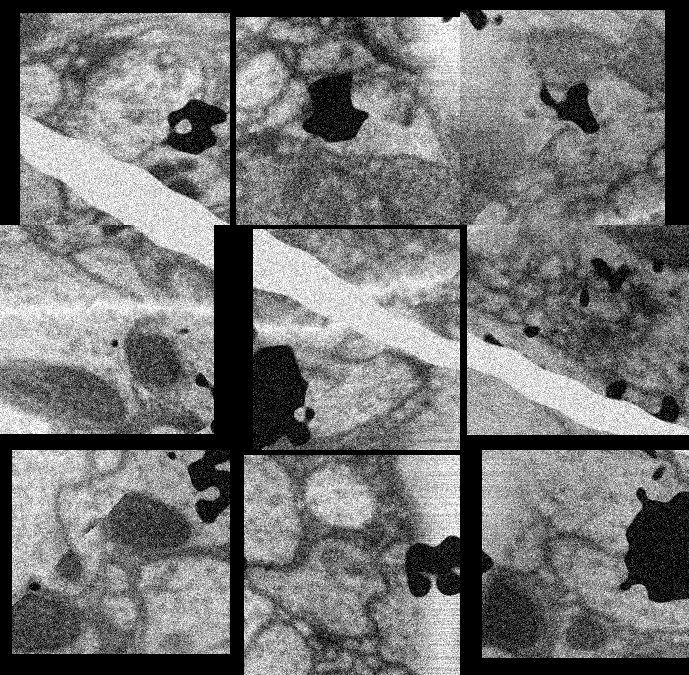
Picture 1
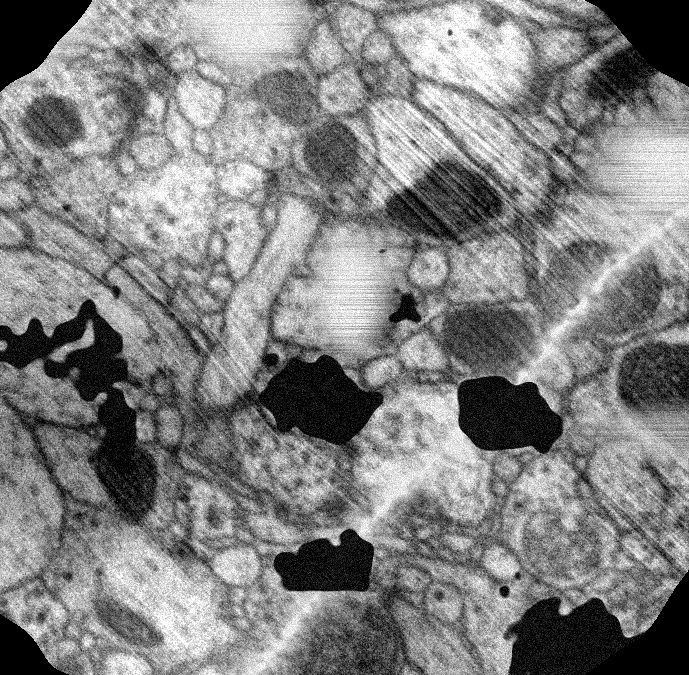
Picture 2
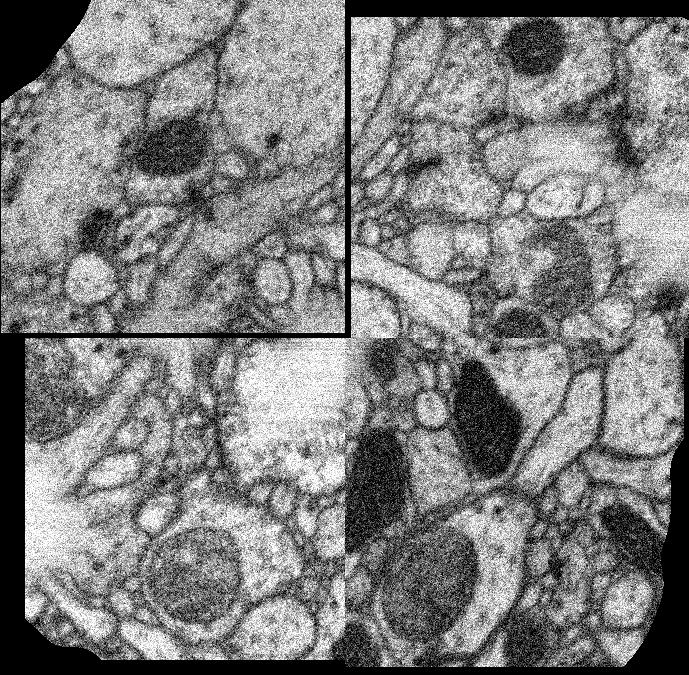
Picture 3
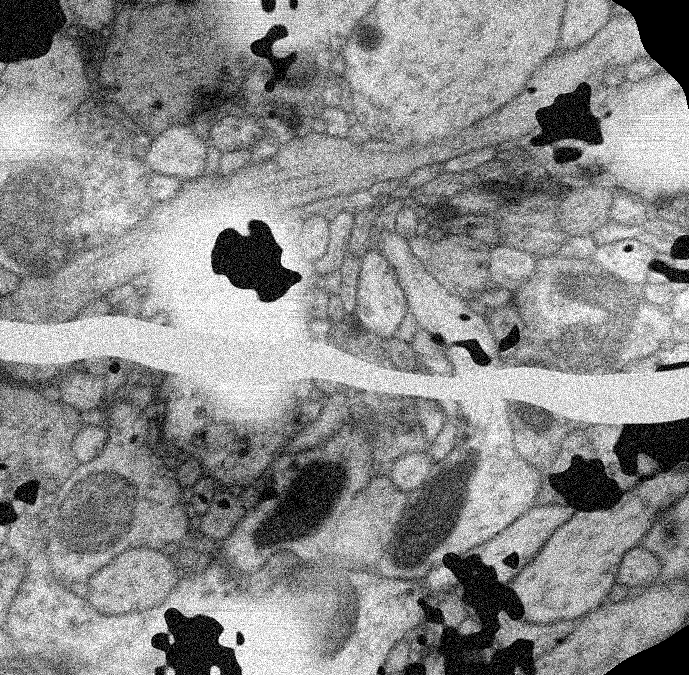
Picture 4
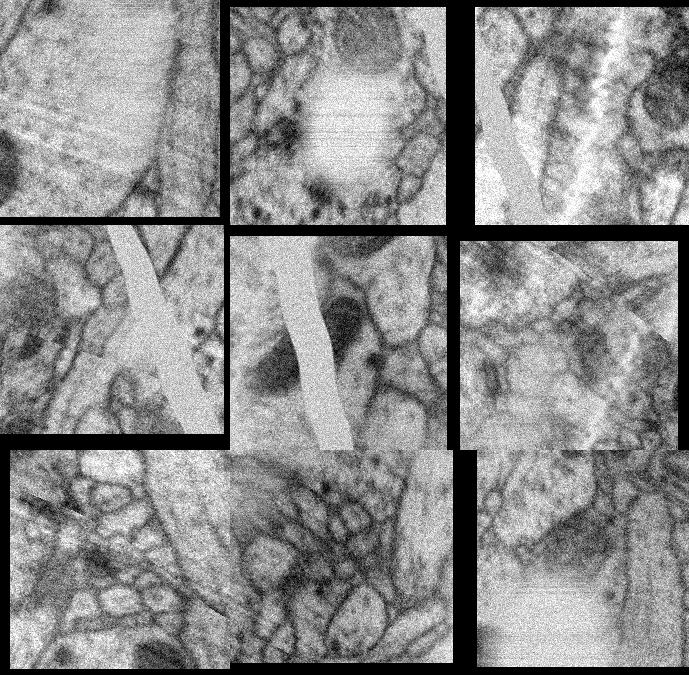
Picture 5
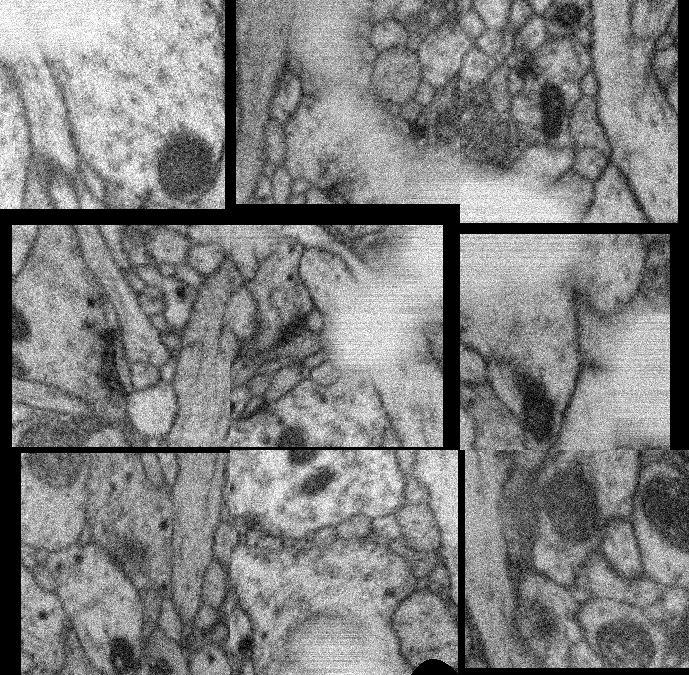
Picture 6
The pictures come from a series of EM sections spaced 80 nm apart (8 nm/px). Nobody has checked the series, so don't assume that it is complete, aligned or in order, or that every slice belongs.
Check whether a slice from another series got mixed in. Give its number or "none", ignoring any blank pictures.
1

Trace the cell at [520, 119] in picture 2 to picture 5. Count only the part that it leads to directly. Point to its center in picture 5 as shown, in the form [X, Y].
[435, 340]

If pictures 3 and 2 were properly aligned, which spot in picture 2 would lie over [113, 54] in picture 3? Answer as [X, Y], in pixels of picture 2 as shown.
[34, 534]

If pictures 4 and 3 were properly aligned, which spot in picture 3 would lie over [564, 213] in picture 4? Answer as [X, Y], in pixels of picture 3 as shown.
[486, 173]

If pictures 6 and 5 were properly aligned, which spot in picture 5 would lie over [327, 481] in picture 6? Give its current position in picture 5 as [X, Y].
[332, 195]

